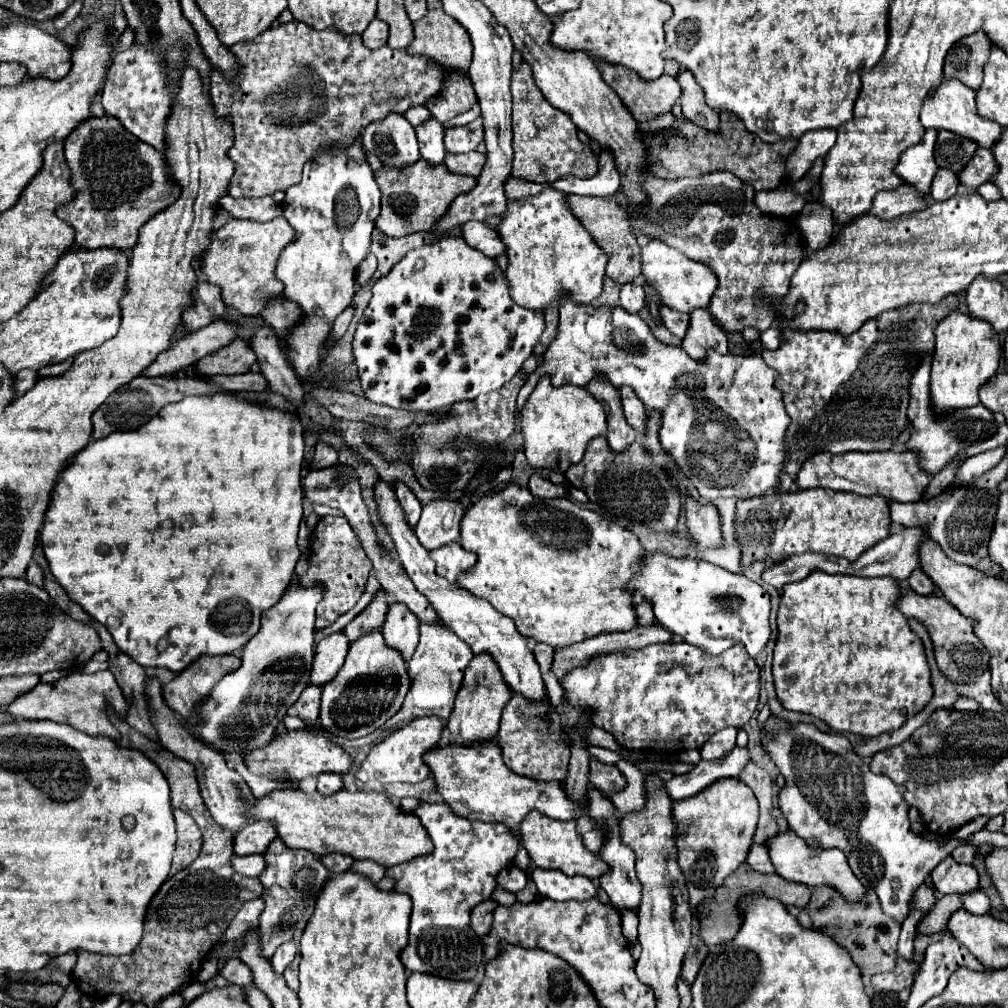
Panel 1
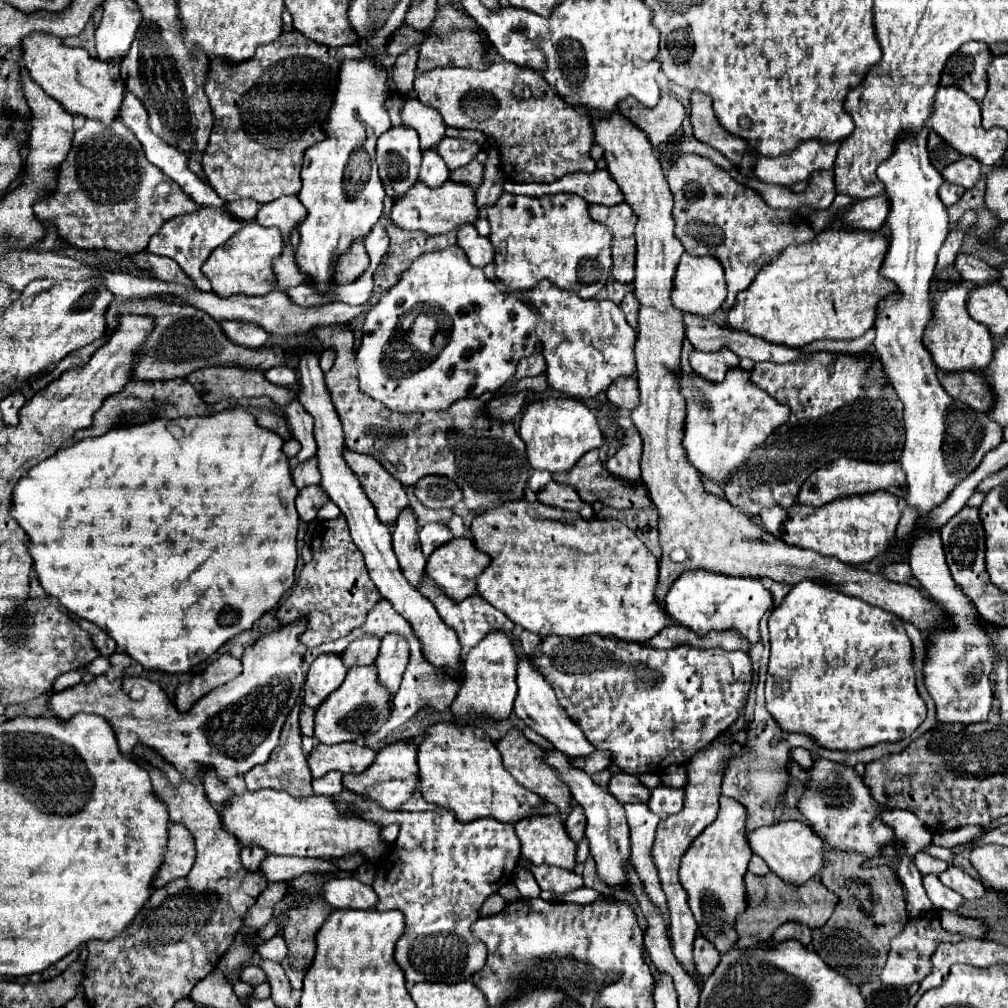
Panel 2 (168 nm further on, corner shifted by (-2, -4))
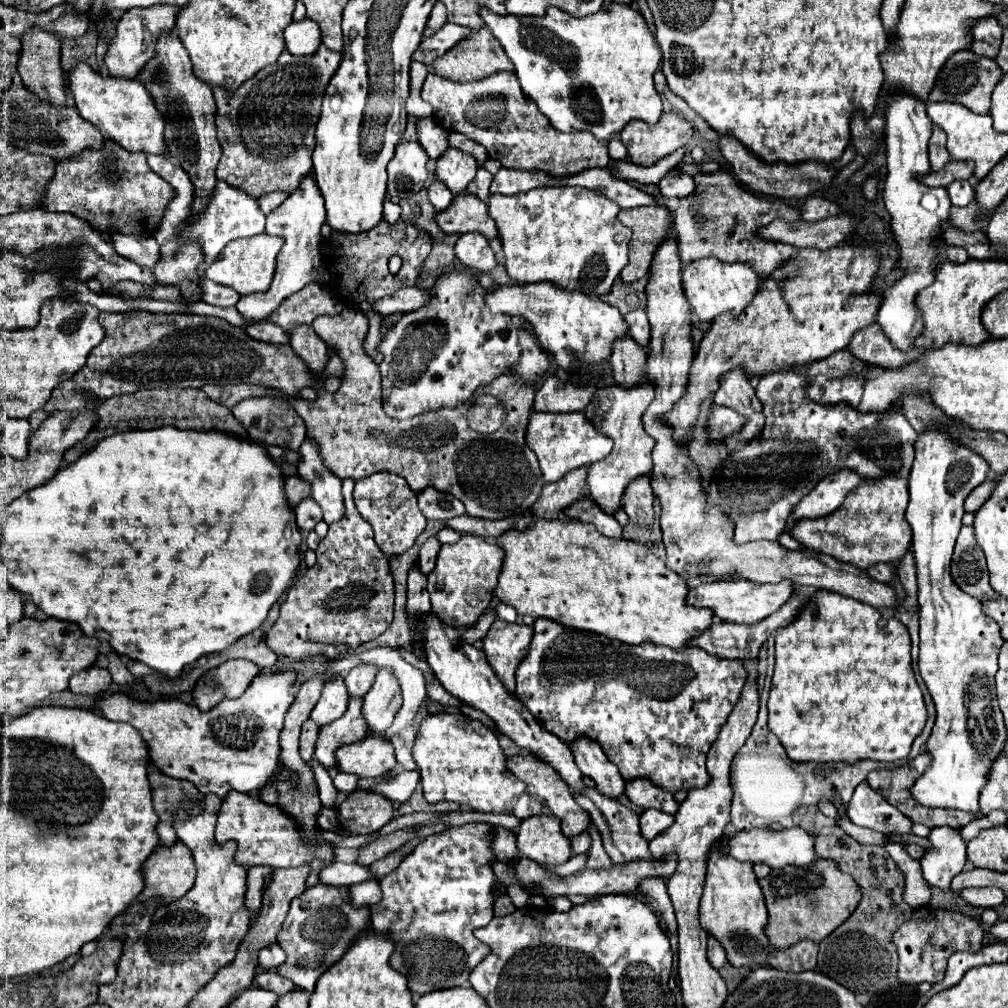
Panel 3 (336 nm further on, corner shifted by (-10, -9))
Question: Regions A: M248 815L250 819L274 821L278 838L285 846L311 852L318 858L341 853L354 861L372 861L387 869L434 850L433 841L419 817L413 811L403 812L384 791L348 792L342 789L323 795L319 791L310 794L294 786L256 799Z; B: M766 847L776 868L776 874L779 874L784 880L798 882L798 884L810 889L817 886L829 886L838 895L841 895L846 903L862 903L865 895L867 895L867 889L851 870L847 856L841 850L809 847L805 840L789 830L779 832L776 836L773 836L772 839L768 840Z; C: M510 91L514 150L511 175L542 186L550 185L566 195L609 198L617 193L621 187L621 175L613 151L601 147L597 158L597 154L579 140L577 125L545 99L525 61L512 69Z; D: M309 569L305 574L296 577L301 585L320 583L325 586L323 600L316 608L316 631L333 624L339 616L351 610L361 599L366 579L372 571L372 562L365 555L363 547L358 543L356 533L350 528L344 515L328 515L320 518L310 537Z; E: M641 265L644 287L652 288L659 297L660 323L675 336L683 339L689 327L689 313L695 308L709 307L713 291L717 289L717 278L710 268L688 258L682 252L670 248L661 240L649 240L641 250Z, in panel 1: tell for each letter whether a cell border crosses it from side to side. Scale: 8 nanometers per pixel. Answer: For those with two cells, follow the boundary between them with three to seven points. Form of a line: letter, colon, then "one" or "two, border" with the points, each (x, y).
A: one
B: one
C: two, border (598, 156), (598, 170), (591, 177), (582, 178), (566, 175), (556, 179), (550, 185)
D: one
E: two, border (660, 305), (664, 304), (678, 311), (688, 313)

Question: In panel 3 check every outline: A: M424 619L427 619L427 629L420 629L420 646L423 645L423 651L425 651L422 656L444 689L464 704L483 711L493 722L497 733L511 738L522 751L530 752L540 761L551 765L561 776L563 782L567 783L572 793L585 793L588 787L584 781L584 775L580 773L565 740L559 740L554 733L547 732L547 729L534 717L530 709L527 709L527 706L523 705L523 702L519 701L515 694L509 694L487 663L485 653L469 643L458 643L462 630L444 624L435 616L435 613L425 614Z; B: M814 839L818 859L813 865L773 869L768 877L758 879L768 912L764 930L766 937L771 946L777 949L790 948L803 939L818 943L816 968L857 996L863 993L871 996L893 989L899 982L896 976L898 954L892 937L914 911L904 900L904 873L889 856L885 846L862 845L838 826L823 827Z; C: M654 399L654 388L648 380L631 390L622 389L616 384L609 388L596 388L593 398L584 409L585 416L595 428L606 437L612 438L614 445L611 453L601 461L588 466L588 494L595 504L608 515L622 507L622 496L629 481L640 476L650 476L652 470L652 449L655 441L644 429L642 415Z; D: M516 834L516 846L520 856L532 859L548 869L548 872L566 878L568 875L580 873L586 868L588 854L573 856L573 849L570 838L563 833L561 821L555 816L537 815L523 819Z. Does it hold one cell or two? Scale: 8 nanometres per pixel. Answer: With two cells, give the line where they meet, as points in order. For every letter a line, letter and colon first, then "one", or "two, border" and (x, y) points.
A: one
B: two, border (818, 858), (830, 859), (854, 881), (861, 893), (854, 911), (819, 944)
C: one
D: two, border (572, 856), (561, 864), (546, 864), (544, 866)

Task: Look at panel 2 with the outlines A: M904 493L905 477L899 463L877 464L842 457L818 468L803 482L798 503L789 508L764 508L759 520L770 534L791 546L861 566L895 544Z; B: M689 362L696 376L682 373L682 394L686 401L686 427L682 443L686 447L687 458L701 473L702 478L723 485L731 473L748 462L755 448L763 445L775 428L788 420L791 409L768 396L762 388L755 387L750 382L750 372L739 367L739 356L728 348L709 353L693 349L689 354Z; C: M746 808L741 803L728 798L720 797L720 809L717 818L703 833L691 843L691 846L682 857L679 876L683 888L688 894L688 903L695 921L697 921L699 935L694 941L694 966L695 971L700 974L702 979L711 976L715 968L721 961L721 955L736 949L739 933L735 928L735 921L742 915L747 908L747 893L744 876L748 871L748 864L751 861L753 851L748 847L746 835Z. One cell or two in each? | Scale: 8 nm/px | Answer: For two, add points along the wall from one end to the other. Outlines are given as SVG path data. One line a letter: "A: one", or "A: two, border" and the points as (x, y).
A: two, border (901, 501), (890, 490), (877, 489), (837, 497), (823, 505), (813, 506), (798, 503)
B: two, border (738, 367), (732, 368), (717, 382), (708, 382), (696, 375)
C: two, border (699, 934), (706, 937), (720, 955)

